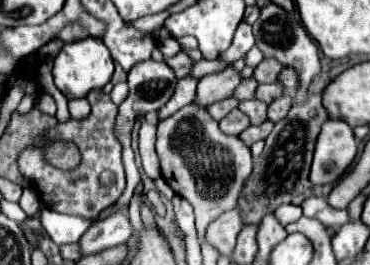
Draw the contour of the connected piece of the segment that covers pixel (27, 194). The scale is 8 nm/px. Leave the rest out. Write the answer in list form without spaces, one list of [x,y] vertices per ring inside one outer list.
[[[28,187],[23,190],[19,201],[20,207],[28,218],[33,218],[39,212],[40,199],[35,188]]]

